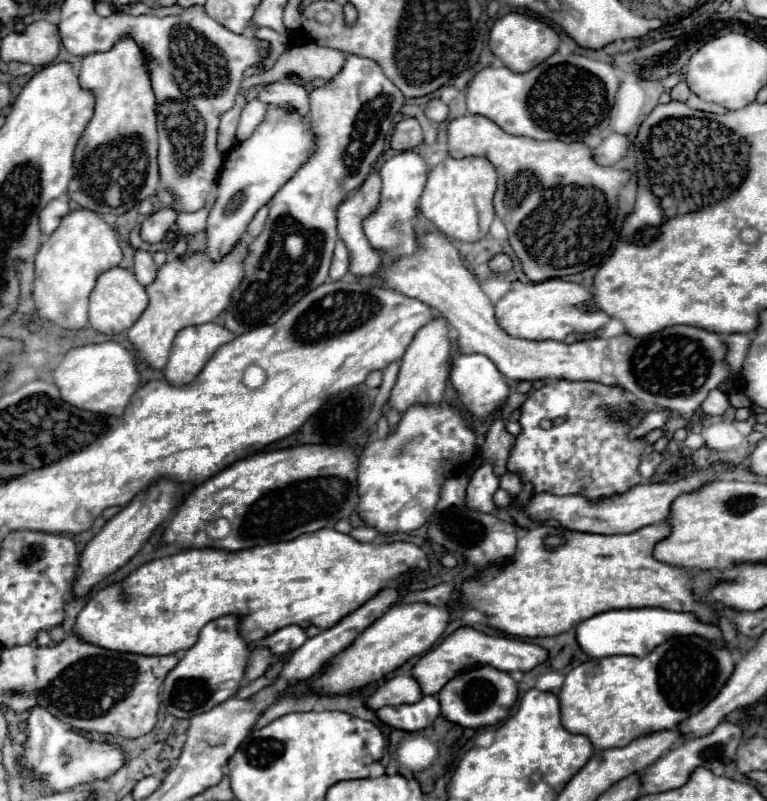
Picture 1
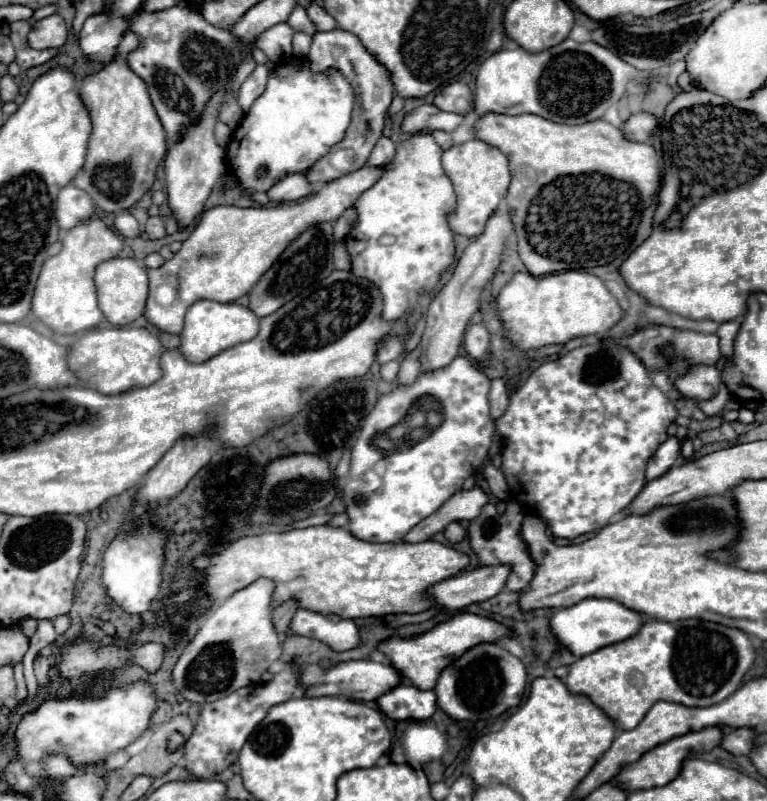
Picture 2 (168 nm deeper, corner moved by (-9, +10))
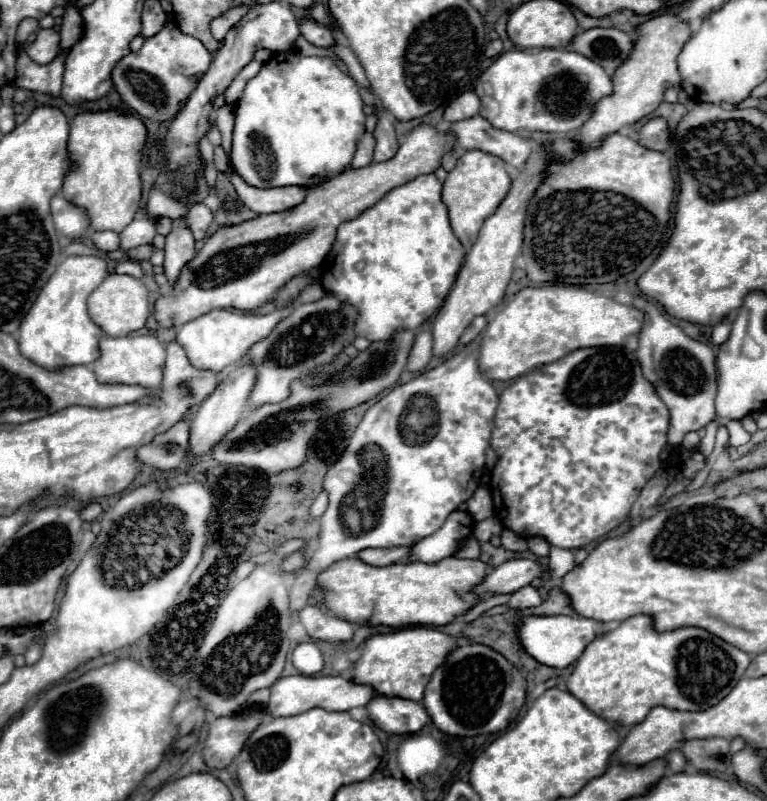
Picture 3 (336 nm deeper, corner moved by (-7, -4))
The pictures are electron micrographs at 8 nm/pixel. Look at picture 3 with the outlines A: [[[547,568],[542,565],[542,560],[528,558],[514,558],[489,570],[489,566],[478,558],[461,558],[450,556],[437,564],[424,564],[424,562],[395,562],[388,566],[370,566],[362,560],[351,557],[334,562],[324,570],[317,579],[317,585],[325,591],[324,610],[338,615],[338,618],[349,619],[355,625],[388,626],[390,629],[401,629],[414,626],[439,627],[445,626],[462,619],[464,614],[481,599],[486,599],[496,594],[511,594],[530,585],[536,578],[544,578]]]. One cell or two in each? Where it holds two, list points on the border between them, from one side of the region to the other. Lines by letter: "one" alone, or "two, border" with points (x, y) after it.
A: two, border (490, 570), (474, 589), (481, 598)

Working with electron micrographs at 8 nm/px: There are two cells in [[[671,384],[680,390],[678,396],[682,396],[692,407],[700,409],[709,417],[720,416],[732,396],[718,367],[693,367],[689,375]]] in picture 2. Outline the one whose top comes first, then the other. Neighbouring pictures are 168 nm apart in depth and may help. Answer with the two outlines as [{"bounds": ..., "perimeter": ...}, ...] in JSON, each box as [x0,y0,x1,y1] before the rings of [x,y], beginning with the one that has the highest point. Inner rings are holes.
[{"bounds":[671,367,721,401],"perimeter":[[[693,367],[689,375],[684,375],[681,379],[671,382],[687,401],[710,400],[718,395],[721,382],[721,370],[718,367]]]},{"bounds":[689,382,731,416],"perimeter":[[[721,382],[720,389],[718,390],[718,395],[710,400],[689,400],[692,407],[696,407],[704,412],[705,416],[720,416],[723,413],[724,405],[727,403],[728,399],[731,398],[731,393],[729,391],[728,385]]]}]

